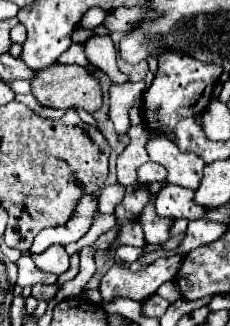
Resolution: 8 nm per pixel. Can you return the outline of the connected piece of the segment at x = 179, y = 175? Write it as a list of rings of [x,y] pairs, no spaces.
[[[166,137],[150,139],[146,143],[146,151],[150,161],[160,163],[168,171],[166,183],[180,185],[192,191],[198,189],[204,169],[204,161],[198,159],[198,155],[178,151],[178,147],[174,147],[174,143],[170,143]]]

